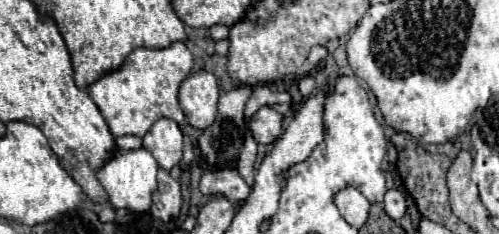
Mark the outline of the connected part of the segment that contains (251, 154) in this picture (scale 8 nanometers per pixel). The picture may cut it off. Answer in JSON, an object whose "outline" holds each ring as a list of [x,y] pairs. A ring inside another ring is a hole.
{"outline":[[[246,137],[238,157],[238,173],[250,187],[254,183],[254,159],[256,159],[256,141],[252,141],[252,137]]]}

